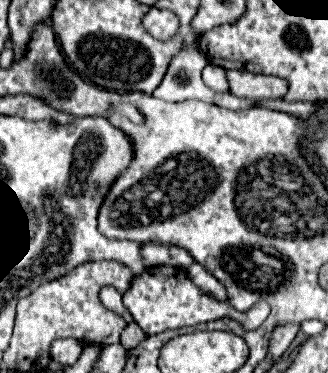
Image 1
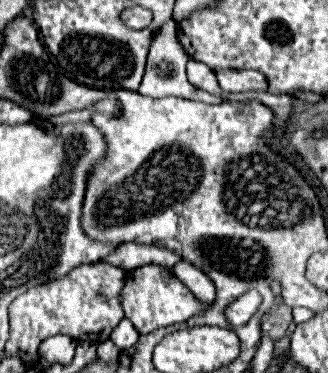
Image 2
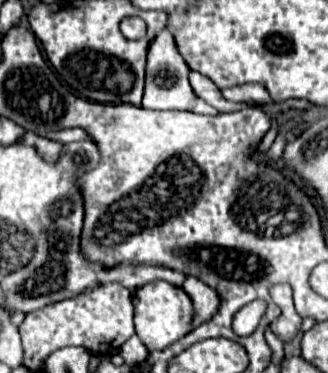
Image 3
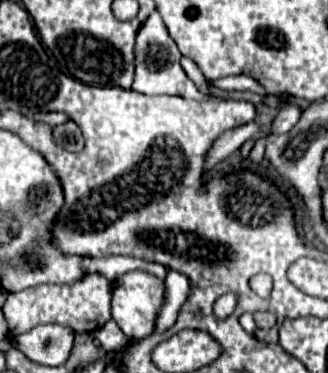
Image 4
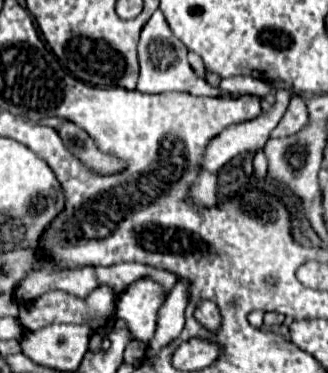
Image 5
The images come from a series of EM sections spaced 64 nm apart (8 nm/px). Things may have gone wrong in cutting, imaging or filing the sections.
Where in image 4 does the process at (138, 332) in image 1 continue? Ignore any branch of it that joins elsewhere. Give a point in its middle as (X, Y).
(112, 337)

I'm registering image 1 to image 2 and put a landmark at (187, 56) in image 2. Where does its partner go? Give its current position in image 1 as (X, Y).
(203, 61)

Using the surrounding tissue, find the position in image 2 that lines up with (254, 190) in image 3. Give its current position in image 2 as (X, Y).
(248, 180)

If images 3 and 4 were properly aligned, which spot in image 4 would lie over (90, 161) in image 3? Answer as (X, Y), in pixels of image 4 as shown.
(78, 143)

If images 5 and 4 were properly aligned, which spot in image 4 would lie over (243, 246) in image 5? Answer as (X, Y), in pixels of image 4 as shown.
(234, 246)

